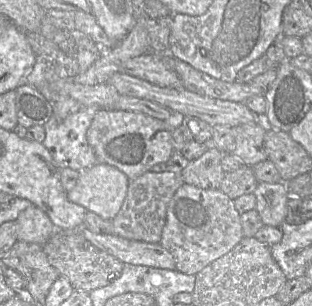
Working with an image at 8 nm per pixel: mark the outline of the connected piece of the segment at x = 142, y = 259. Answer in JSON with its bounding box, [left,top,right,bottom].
[82,228,175,270]

